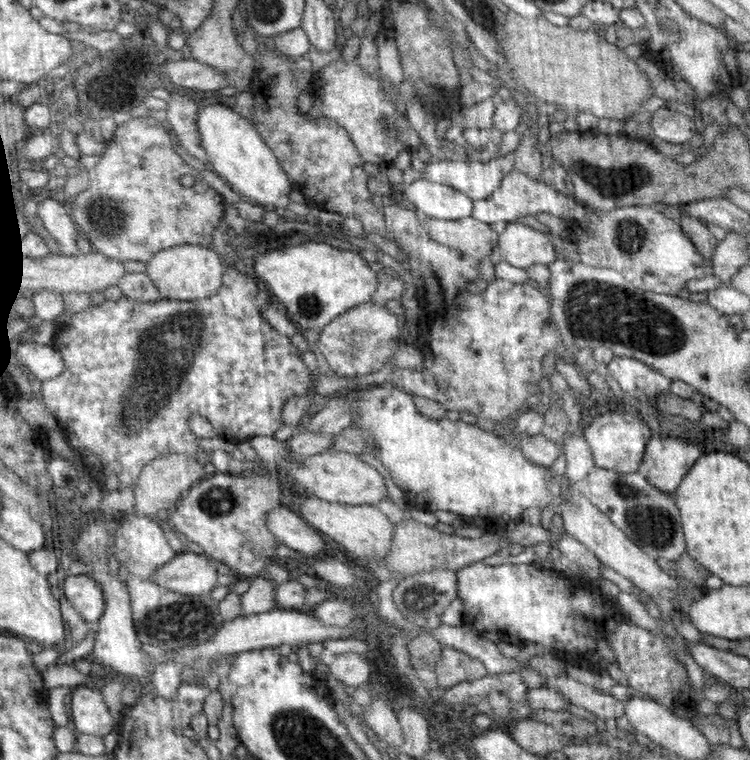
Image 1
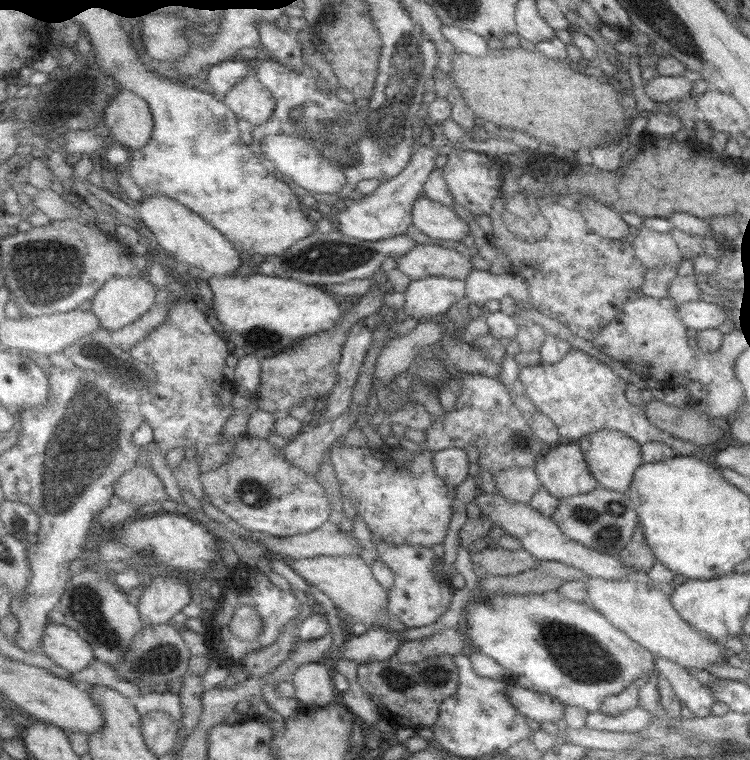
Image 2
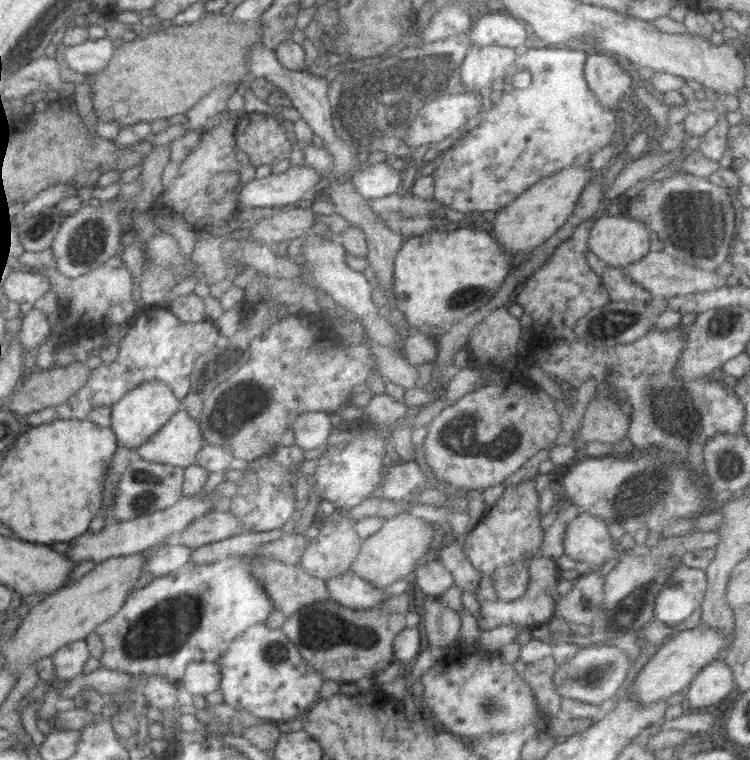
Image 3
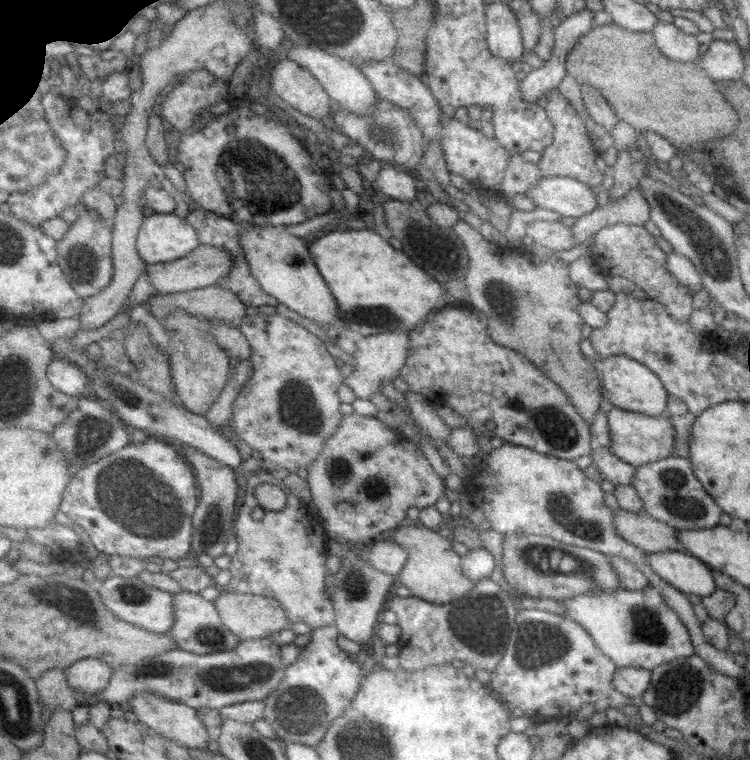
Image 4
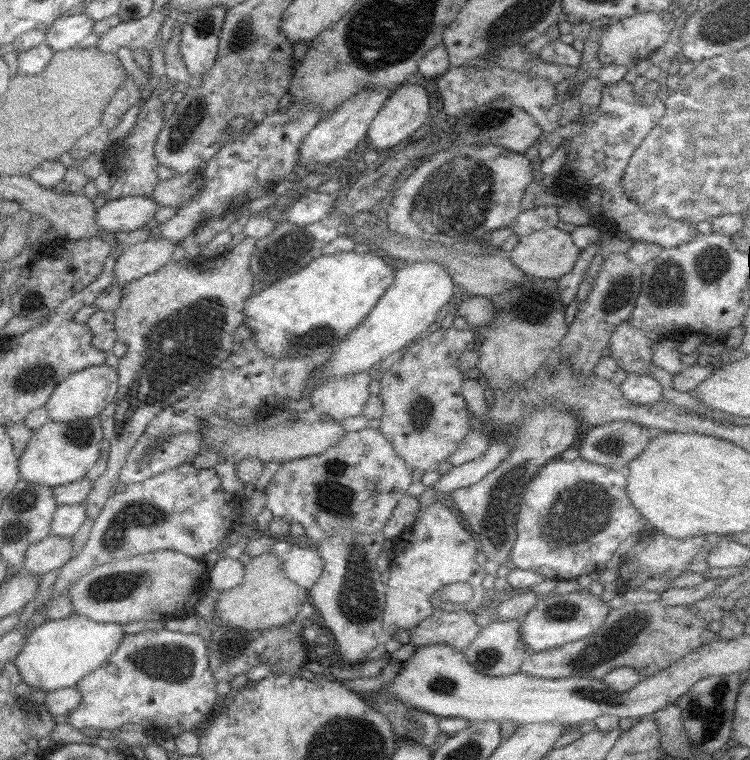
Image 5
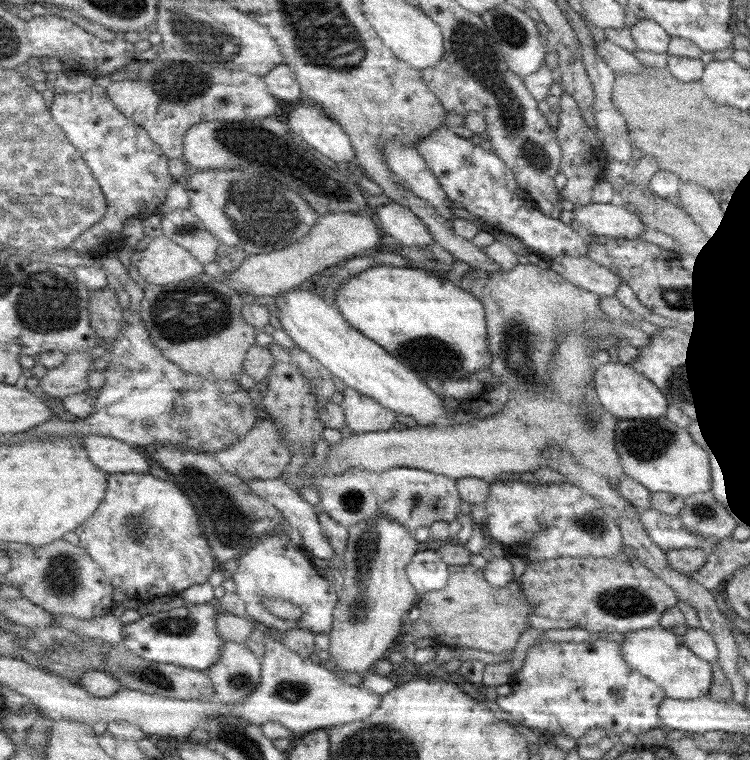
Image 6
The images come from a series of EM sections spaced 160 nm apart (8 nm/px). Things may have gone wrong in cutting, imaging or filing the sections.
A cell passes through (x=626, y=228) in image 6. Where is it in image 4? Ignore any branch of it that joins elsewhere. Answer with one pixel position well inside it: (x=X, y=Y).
(x=564, y=196)

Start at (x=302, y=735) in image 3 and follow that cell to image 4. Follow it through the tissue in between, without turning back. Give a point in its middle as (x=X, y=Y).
(x=515, y=751)

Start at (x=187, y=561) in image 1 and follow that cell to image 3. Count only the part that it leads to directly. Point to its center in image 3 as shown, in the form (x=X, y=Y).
(x=585, y=540)

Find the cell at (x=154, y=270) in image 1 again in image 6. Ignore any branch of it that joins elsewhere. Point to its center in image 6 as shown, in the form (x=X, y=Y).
(x=163, y=261)

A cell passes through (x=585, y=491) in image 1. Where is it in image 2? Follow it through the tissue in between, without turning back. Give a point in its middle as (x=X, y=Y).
(x=604, y=519)

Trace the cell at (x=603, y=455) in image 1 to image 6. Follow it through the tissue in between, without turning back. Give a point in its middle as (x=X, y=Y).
(x=665, y=459)

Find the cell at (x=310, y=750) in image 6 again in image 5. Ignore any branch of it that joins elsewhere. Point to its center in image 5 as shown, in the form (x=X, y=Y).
(x=409, y=759)

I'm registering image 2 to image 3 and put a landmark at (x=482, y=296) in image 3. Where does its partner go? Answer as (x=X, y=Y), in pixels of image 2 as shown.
(x=265, y=343)

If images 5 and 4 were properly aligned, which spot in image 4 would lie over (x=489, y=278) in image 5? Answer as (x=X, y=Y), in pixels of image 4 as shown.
(x=221, y=262)

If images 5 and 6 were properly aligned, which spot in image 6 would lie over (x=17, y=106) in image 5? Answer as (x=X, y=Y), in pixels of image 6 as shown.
(x=696, y=113)

